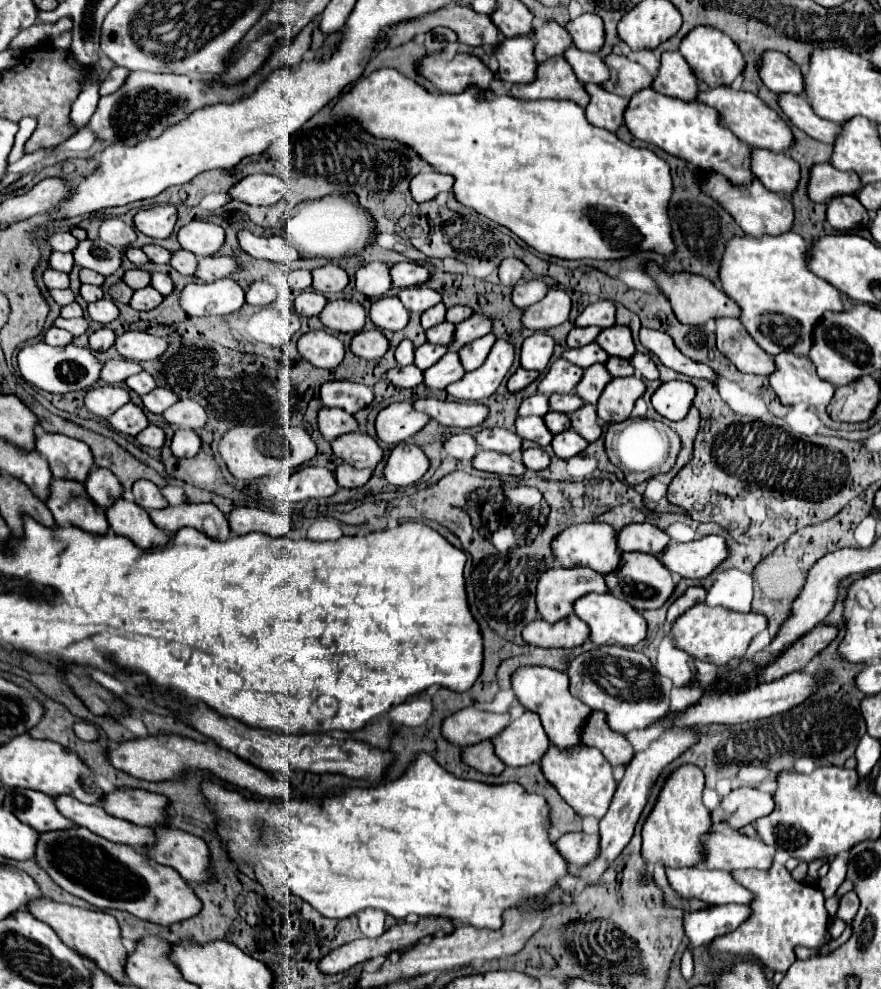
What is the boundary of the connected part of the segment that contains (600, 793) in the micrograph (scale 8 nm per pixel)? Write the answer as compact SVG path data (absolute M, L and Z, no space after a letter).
M550 744L550 750L542 756L540 768L544 778L558 790L558 794L576 810L578 816L602 818L610 806L610 800L616 792L616 782L612 778L612 766L604 760L598 748L576 746L572 752L562 754L560 748Z

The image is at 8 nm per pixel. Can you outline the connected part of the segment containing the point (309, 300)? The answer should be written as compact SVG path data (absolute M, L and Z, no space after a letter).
M304 290L294 298L294 308L300 316L318 316L320 310L326 306L326 298L320 292Z

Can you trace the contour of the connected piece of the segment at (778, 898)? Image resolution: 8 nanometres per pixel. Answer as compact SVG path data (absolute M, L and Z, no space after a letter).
M774 860L768 872L758 868L748 868L748 870L732 872L732 878L740 886L748 888L752 896L756 896L756 900L748 904L752 908L752 916L744 920L744 924L740 924L740 928L736 928L734 932L712 940L708 944L710 956L726 952L726 954L750 958L762 964L764 968L770 968L772 972L786 972L796 960L794 954L796 946L812 948L822 944L822 940L828 936L826 926L830 916L824 908L824 896L820 888L796 882L780 862Z

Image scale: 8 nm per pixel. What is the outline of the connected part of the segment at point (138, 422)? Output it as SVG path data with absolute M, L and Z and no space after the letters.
M128 402L122 408L118 408L116 412L112 412L112 416L108 416L106 422L110 428L114 428L122 434L128 434L128 436L136 436L140 430L144 430L148 426L148 418L142 412L142 408L134 406L132 402Z

